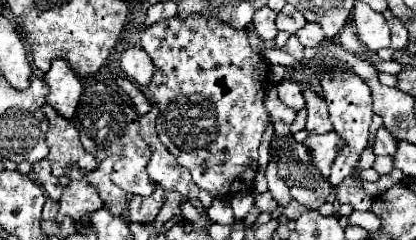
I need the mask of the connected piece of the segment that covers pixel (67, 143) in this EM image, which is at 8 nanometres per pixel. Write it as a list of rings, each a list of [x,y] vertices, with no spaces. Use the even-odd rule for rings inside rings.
[[[44,105],[44,115],[50,121],[48,135],[46,135],[46,145],[48,145],[50,153],[46,159],[52,161],[54,169],[58,169],[60,165],[62,167],[78,165],[86,171],[96,169],[98,163],[90,153],[86,153],[82,149],[80,135],[76,131],[74,123],[68,119],[62,119],[50,105]]]

